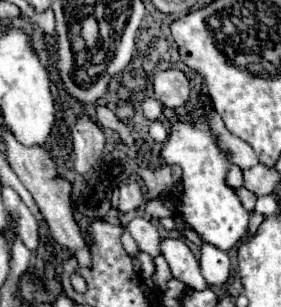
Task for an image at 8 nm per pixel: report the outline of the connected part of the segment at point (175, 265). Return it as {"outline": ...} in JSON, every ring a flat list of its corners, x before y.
{"outline":[[162,238,160,250,176,280,184,282,192,290,206,288,206,280,200,274,198,260,194,258,192,250,188,248,188,244,182,238]]}

